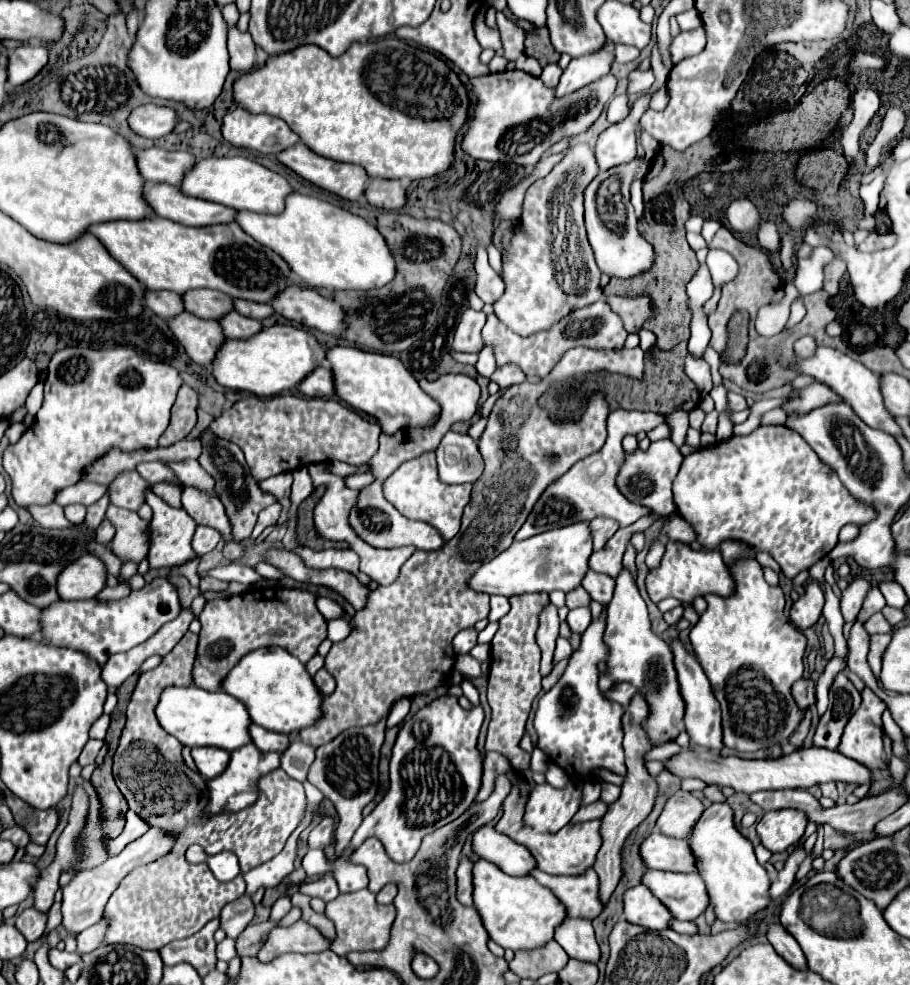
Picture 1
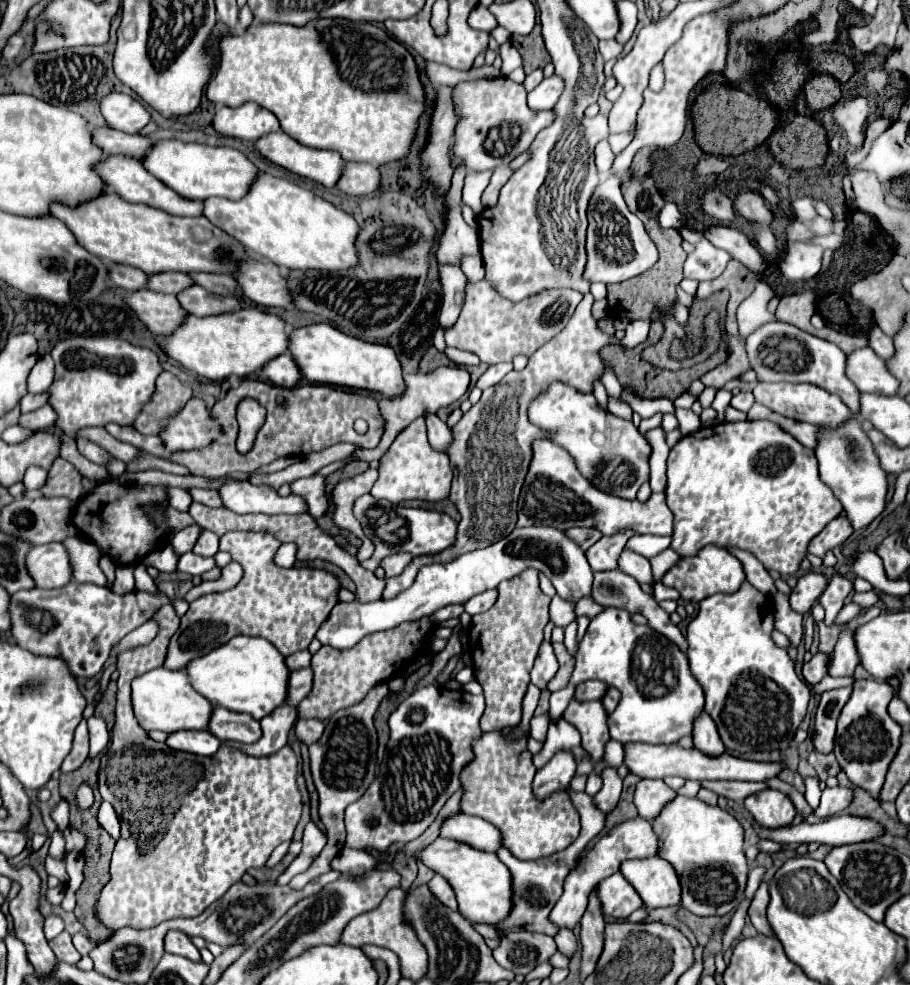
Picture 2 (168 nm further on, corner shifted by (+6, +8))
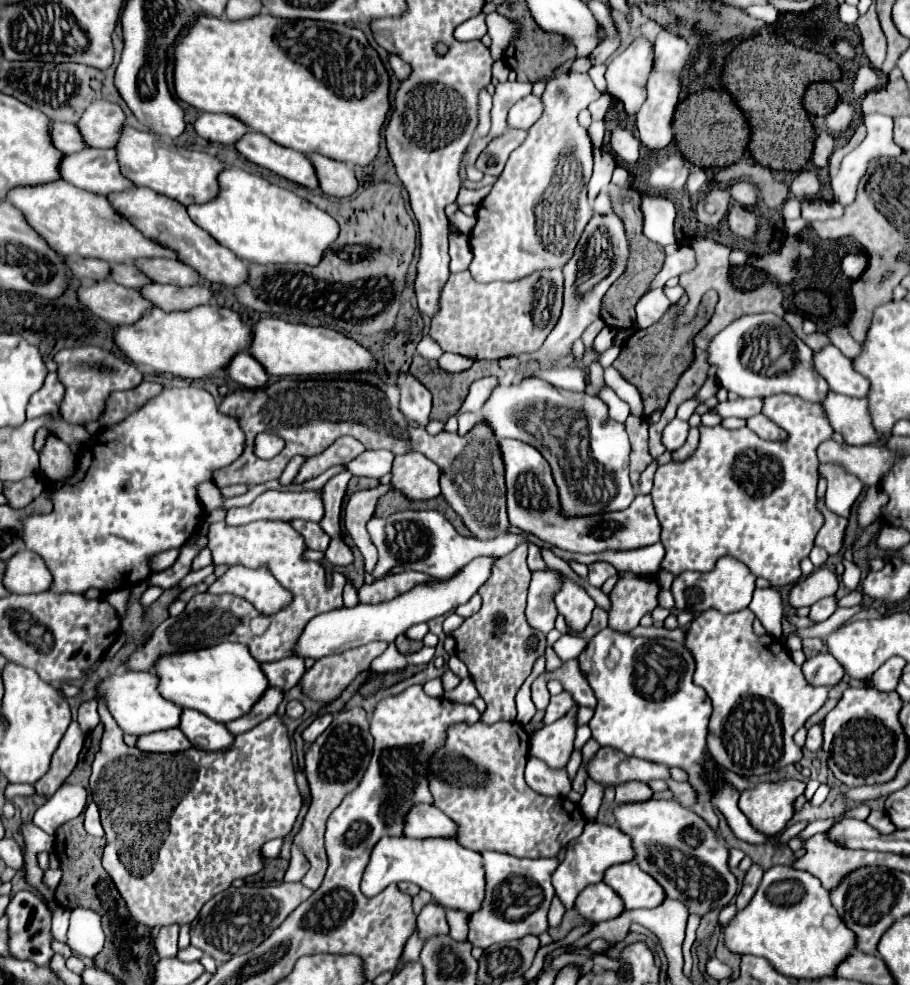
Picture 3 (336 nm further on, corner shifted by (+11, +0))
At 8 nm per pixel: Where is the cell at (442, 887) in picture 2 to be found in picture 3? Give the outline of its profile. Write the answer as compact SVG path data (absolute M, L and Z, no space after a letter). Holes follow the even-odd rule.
M432 900L428 904L424 904L424 908L418 914L418 930L420 930L420 938L426 940L428 936L440 934L440 932L448 932L448 922L446 922L446 910L440 904L434 904Z

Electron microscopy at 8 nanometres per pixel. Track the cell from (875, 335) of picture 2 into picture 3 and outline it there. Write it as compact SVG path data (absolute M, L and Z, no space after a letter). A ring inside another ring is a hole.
M834 328L832 332L828 332L828 338L834 342L836 348L844 350L844 352L848 354L848 358L858 356L860 350L862 350L862 344L856 342L856 340L850 336L850 332L848 332L846 328Z

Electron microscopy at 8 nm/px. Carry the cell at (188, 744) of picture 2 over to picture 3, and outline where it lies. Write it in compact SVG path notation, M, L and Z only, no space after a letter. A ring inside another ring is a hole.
M170 728L168 732L154 732L152 736L140 736L138 748L144 752L184 752L192 744L180 728Z

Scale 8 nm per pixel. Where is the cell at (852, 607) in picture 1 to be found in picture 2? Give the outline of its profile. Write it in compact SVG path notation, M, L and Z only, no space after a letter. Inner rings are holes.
M839 574L831 578L827 590L819 598L819 604L825 608L825 618L829 624L833 624L833 618L837 616L837 612L841 610L851 592L853 592L853 582L849 582L847 578L839 578Z

